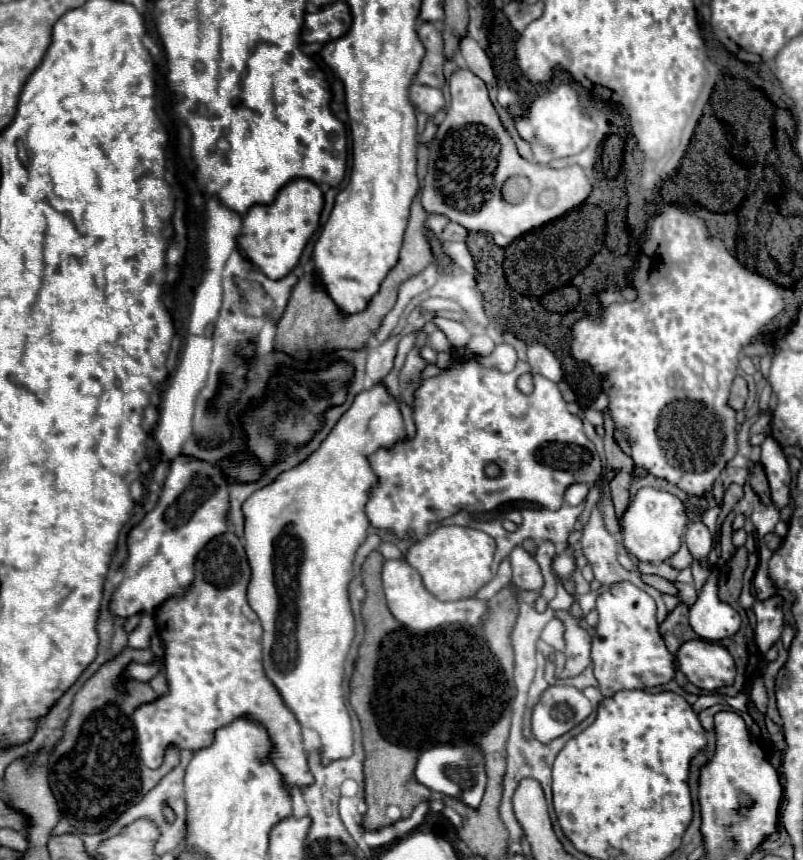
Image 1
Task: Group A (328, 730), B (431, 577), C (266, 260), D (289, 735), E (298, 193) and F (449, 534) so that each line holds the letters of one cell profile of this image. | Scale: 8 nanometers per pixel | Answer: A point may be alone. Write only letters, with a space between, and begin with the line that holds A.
A
B F
C E
D

